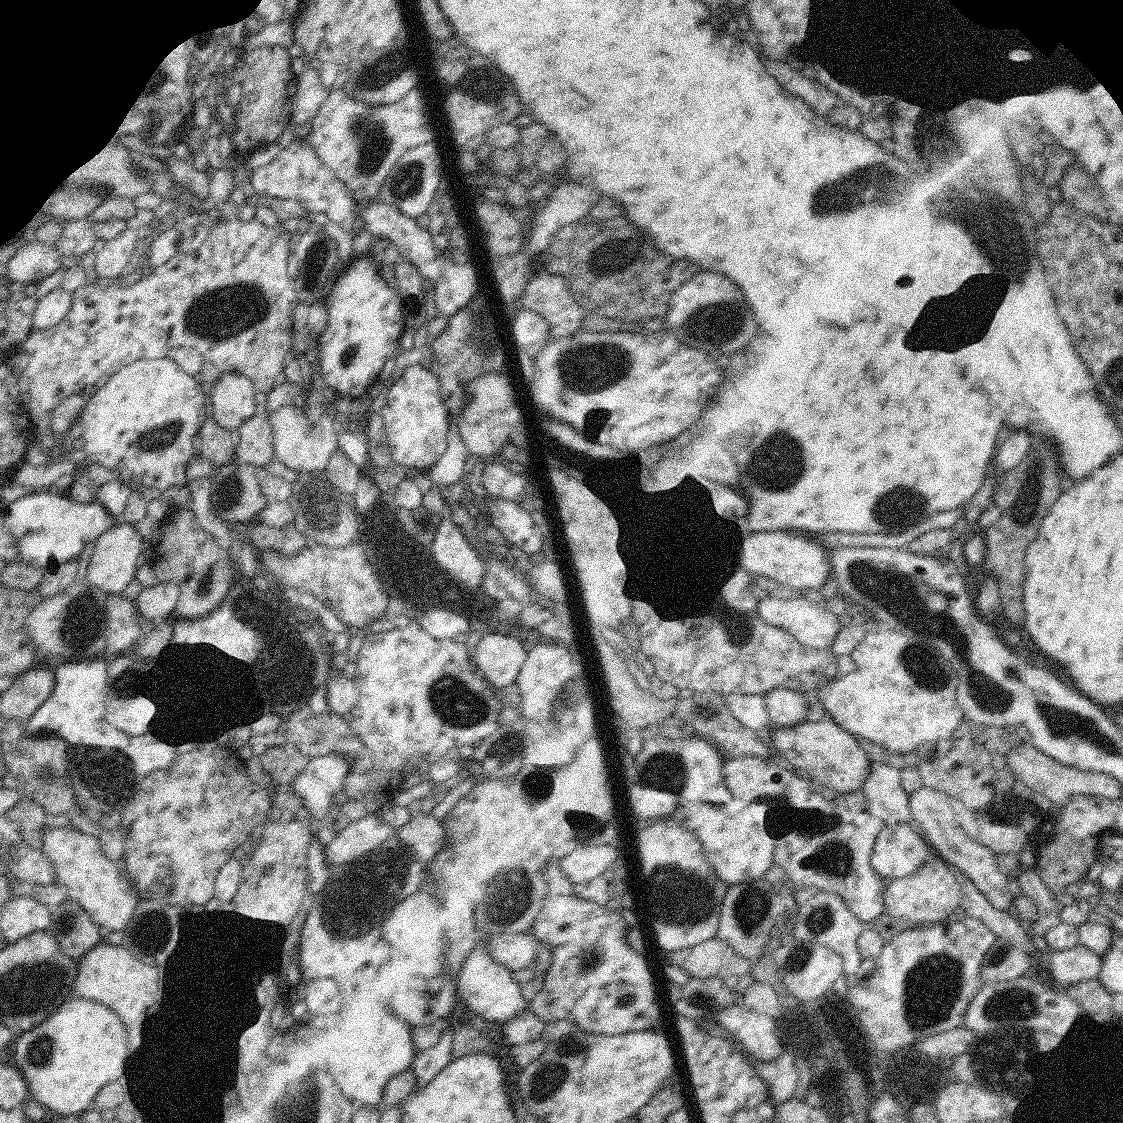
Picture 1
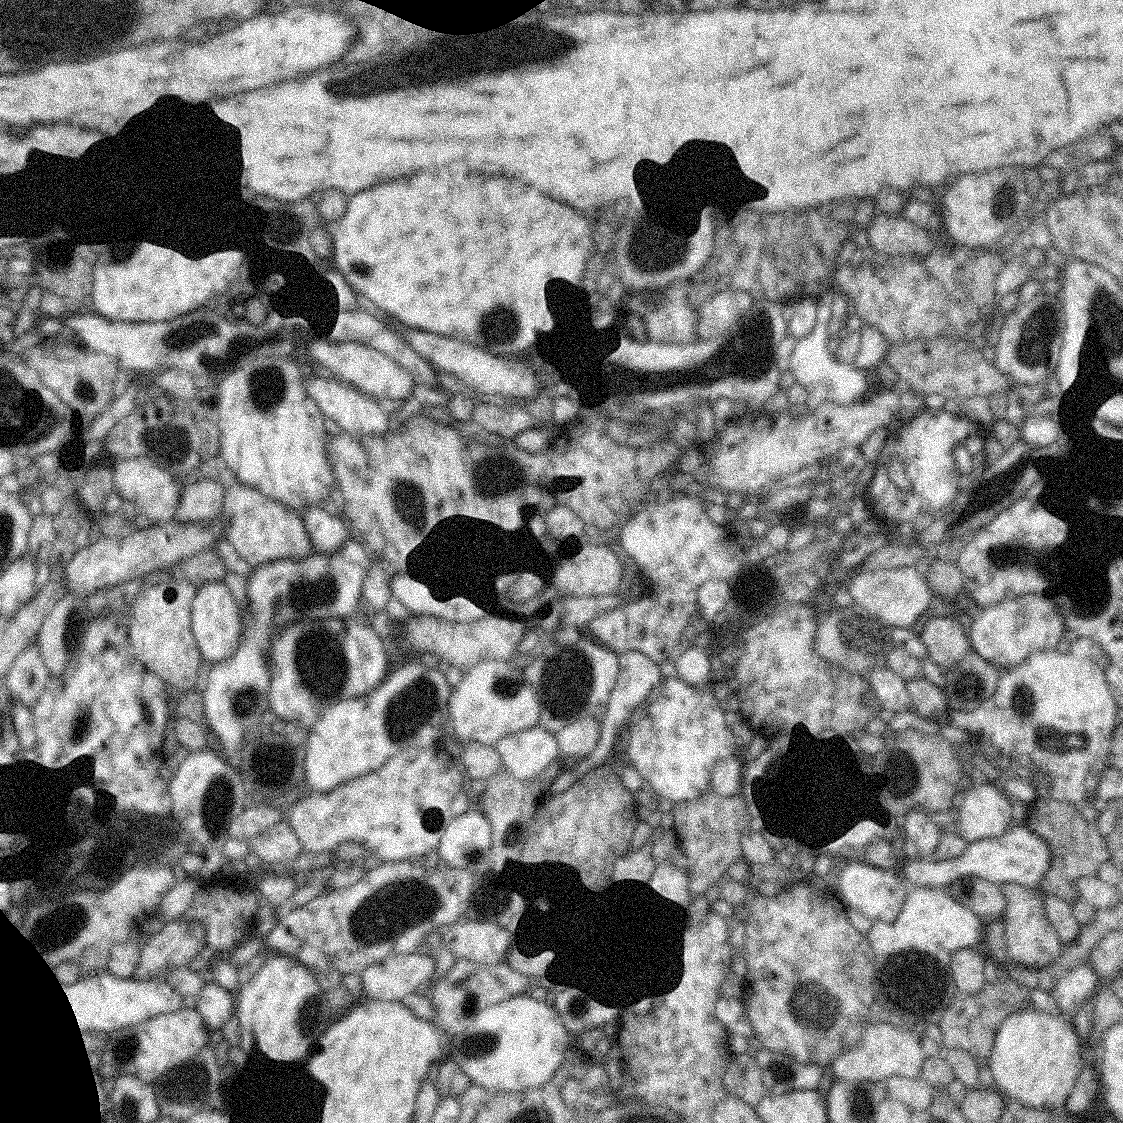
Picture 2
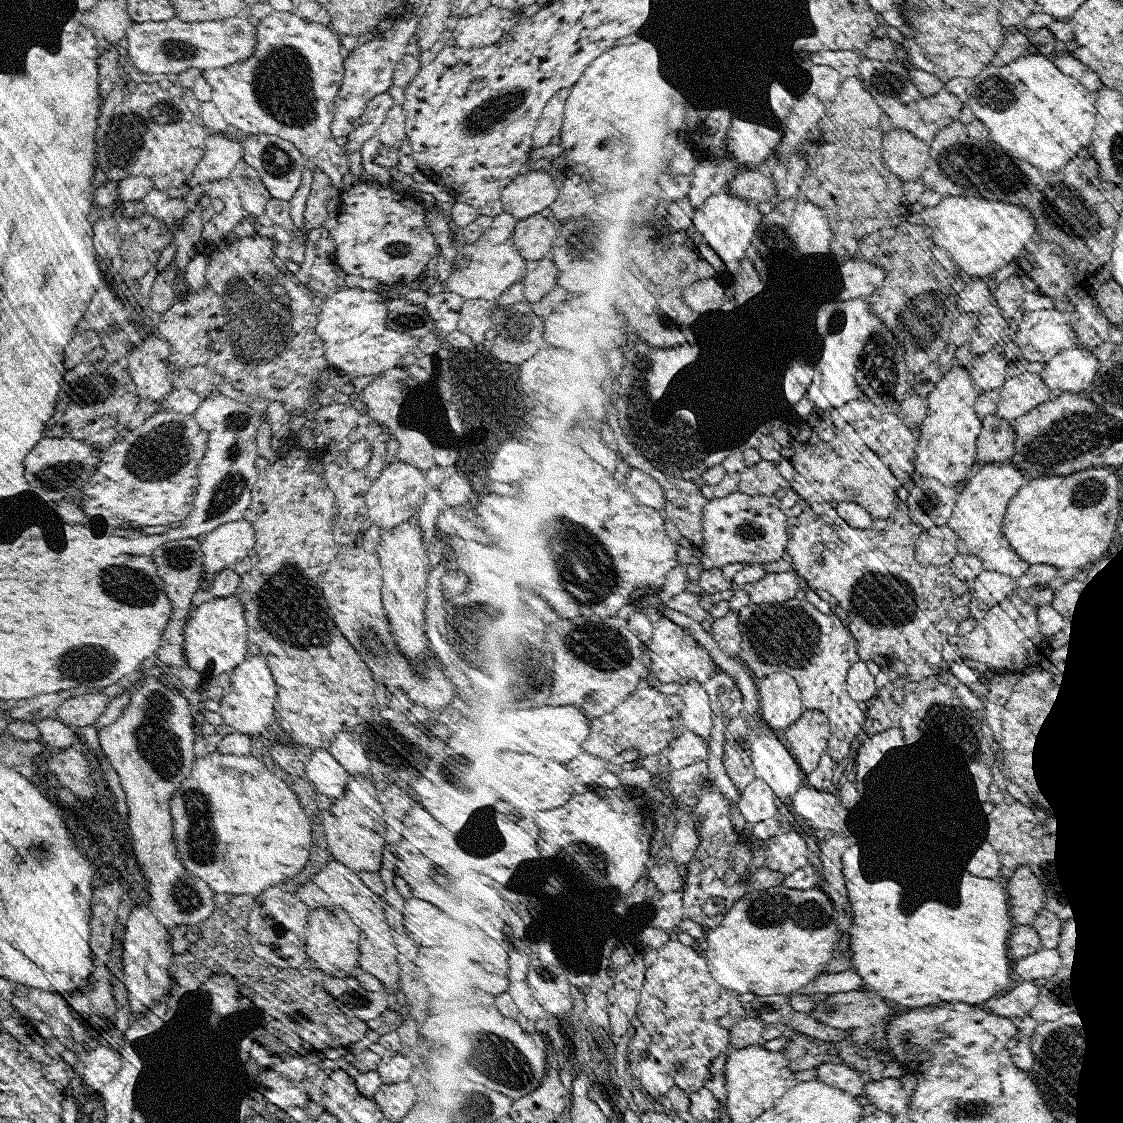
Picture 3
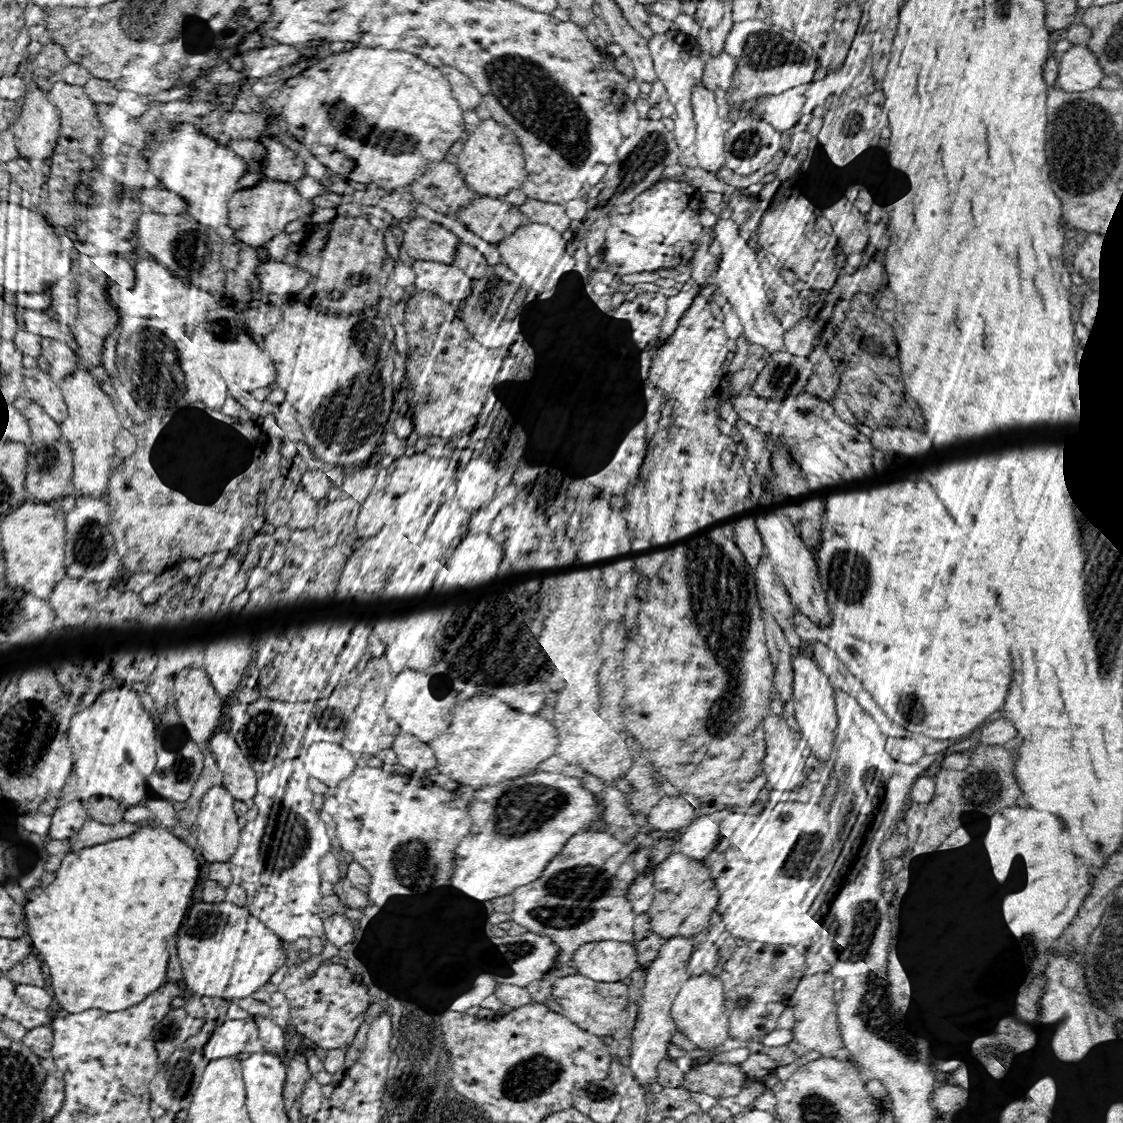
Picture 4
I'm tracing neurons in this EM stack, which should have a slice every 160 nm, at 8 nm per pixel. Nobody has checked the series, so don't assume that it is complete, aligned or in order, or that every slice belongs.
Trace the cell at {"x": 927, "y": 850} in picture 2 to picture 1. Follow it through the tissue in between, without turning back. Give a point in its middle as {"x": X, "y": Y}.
{"x": 161, "y": 600}

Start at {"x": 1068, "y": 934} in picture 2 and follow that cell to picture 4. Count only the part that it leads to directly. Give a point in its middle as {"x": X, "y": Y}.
{"x": 127, "y": 170}

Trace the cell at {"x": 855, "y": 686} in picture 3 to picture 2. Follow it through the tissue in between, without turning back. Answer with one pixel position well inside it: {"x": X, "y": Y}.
{"x": 582, "y": 1011}

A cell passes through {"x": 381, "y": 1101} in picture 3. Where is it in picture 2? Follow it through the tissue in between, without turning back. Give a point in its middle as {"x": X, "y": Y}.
{"x": 14, "y": 585}

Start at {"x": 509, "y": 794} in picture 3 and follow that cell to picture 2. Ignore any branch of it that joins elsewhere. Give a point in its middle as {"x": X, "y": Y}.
{"x": 492, "y": 703}

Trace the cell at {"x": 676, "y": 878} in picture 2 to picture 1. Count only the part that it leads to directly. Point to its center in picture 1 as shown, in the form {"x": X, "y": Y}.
{"x": 357, "y": 838}

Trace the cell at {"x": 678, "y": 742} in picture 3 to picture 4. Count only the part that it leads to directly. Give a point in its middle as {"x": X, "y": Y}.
{"x": 328, "y": 763}

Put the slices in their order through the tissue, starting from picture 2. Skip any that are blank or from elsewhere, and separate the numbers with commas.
2, 4, 1, 3

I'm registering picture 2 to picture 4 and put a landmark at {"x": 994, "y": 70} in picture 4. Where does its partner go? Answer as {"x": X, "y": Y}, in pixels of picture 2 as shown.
{"x": 999, "y": 27}

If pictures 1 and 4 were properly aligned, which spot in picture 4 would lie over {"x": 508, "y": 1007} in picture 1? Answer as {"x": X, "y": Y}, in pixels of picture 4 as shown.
{"x": 219, "y": 836}

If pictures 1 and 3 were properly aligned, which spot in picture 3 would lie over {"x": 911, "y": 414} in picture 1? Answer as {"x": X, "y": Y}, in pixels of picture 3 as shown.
{"x": 8, "y": 622}

